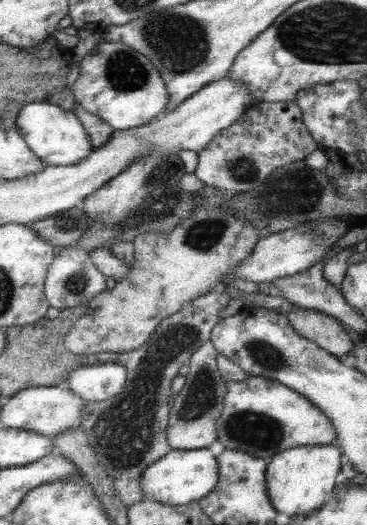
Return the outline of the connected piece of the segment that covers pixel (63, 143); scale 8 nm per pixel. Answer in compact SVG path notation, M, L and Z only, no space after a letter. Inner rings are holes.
M40 103L26 104L17 118L16 130L24 137L26 144L30 147L30 151L42 162L48 166L70 166L79 164L85 160L94 150L90 142L86 129L82 126L82 122L73 111L66 111L62 107L55 104Z

